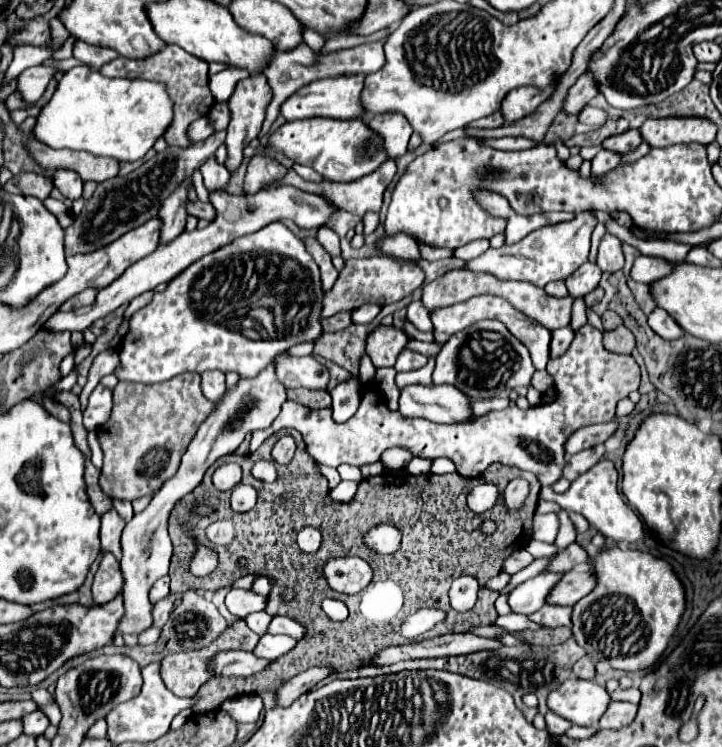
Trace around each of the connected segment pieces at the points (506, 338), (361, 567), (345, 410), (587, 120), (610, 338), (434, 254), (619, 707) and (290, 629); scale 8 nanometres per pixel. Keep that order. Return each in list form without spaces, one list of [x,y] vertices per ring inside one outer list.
[[[480,320],[468,330],[454,334],[438,352],[432,374],[434,384],[452,384],[470,398],[494,398],[502,390],[528,386],[534,366],[528,350],[498,320]]]
[[[356,556],[334,558],[324,566],[324,576],[336,592],[342,594],[358,594],[372,580],[372,568],[368,562]]]
[[[350,376],[348,380],[344,380],[336,388],[332,388],[330,396],[332,396],[334,420],[336,422],[346,422],[358,410],[360,396],[362,396],[360,380],[356,376]]]
[[[586,106],[584,112],[578,114],[578,122],[586,124],[586,126],[592,126],[592,128],[602,126],[604,120],[606,120],[606,112],[600,110],[600,108],[592,108],[592,106]]]
[[[622,324],[616,330],[606,330],[604,332],[604,346],[610,352],[620,352],[620,354],[630,354],[636,346],[634,334]]]
[[[418,242],[418,250],[420,250],[420,256],[424,260],[438,260],[438,258],[450,256],[450,248],[438,248],[438,246],[432,246],[426,242]]]
[[[610,702],[606,712],[600,718],[600,728],[612,728],[612,730],[626,728],[636,718],[636,712],[638,712],[636,704],[630,704],[630,702]]]
[[[274,616],[268,626],[268,632],[270,634],[288,634],[288,636],[300,640],[304,636],[304,626],[298,626],[298,622],[294,622],[292,618]]]

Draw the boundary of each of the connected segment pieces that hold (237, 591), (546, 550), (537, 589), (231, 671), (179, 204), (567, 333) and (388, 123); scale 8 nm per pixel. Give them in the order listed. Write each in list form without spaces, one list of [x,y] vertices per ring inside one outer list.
[[[232,588],[226,596],[226,606],[232,614],[244,618],[250,612],[260,612],[266,608],[266,598],[258,596],[250,590],[242,590],[242,588]]]
[[[530,540],[530,544],[526,546],[526,550],[528,550],[534,558],[554,556],[554,554],[556,554],[556,546],[554,546],[554,544],[544,544],[544,542],[538,542],[538,540]]]
[[[542,572],[522,584],[518,584],[510,596],[508,596],[508,604],[516,614],[534,614],[536,610],[540,610],[546,604],[548,594],[552,592],[552,588],[556,586],[556,582],[560,582],[560,578],[564,576],[564,572]]]
[[[224,650],[208,660],[208,672],[214,676],[250,676],[264,666],[268,666],[268,660],[244,650]]]
[[[188,176],[166,200],[164,200],[164,206],[160,208],[158,216],[160,220],[164,222],[164,230],[162,230],[162,240],[160,242],[170,242],[172,238],[180,236],[180,232],[184,232],[184,224],[186,224],[186,218],[188,218],[188,212],[186,212],[186,198],[188,198],[188,192],[192,188],[192,176]]]
[[[568,324],[568,326],[564,326],[564,328],[552,330],[552,342],[550,342],[550,356],[552,356],[552,358],[556,358],[556,356],[564,354],[564,352],[566,352],[566,348],[570,346],[572,338],[574,338],[574,330],[572,330],[572,326],[570,326],[570,324]]]
[[[378,114],[366,124],[374,134],[380,136],[382,150],[388,154],[388,158],[398,158],[406,154],[412,126],[408,126],[408,120],[402,114]]]

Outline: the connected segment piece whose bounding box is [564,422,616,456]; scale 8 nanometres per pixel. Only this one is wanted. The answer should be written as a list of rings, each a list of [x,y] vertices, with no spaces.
[[[606,422],[606,424],[590,424],[590,426],[584,426],[576,432],[572,432],[564,444],[564,450],[568,456],[580,452],[580,450],[586,450],[586,448],[592,448],[600,442],[606,442],[608,436],[612,436],[616,430],[616,422]]]

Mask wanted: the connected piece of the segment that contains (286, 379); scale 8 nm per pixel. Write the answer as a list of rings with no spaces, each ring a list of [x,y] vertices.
[[[288,352],[276,354],[276,378],[286,386],[286,388],[326,388],[328,384],[328,370],[316,362],[312,356],[296,358],[290,356]]]

